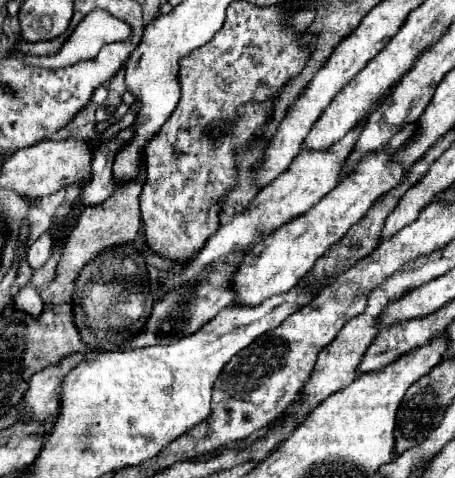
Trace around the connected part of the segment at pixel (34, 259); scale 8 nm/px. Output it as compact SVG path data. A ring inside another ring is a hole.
M46 232L42 234L30 248L28 248L28 266L32 270L38 270L48 258L50 258L50 250L52 250L52 234Z

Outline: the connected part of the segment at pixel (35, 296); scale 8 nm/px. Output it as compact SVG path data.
M30 284L24 286L24 288L20 288L18 294L14 296L14 310L24 312L24 314L32 316L34 320L40 318L42 308L44 308L44 302L40 298L40 292L38 292L38 288L34 288Z

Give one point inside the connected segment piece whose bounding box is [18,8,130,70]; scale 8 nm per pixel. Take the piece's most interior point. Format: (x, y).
(98, 28)

